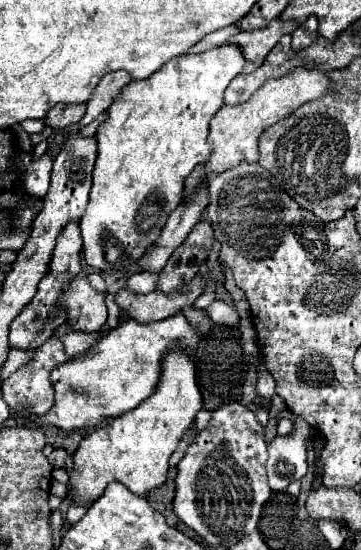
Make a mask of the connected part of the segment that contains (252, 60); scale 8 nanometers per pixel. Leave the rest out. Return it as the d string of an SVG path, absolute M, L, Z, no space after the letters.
M272 20L266 28L262 30L250 30L250 32L238 32L226 40L226 44L238 46L244 54L246 66L244 72L250 74L254 72L266 58L266 54L276 46L276 42L284 34L292 34L298 28L294 22L282 22L282 20Z

